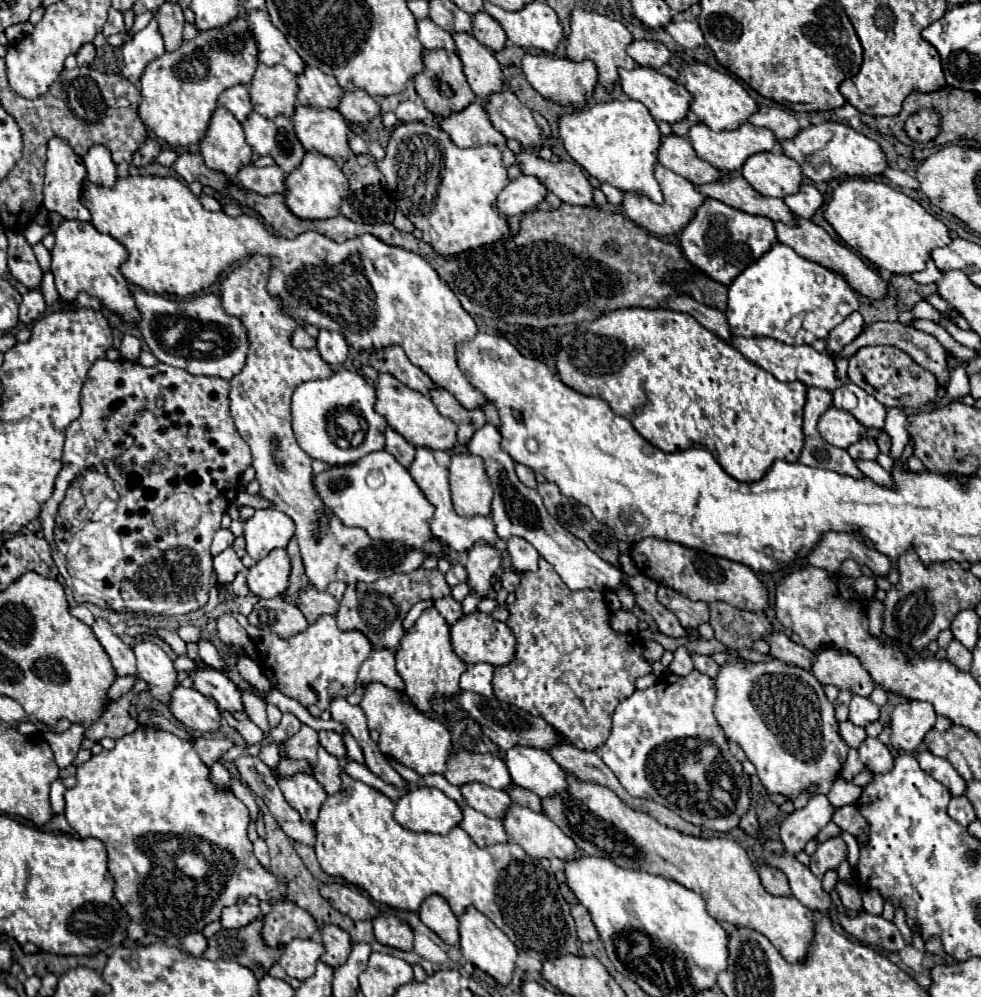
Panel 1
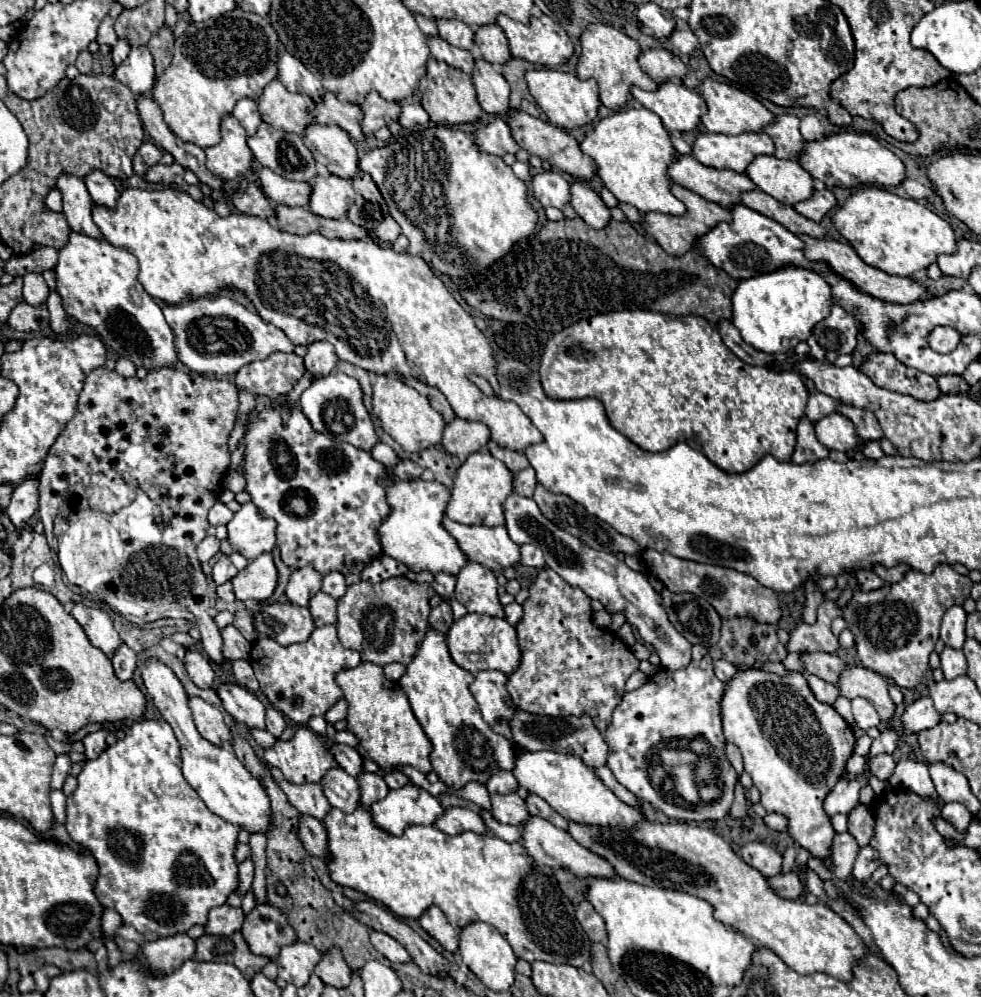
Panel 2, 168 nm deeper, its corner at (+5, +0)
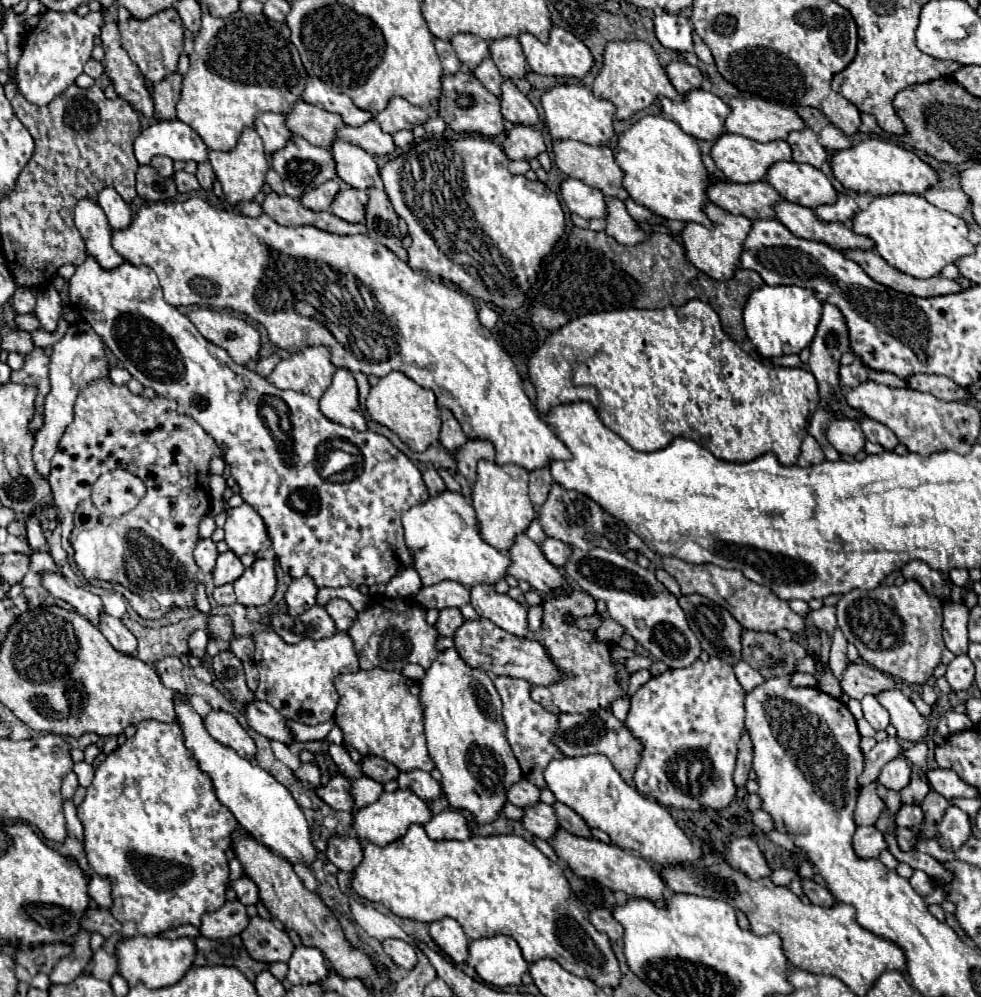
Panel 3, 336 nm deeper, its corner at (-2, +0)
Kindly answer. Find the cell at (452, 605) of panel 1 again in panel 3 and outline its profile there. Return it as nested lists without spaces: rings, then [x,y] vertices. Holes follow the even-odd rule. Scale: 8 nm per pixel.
[[[444,608],[440,610],[436,630],[440,636],[454,636],[454,632],[462,626],[464,618],[460,614],[460,608]]]

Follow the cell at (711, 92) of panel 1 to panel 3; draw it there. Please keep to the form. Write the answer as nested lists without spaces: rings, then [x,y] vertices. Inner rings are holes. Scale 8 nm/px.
[[[732,98],[728,106],[732,112],[726,118],[726,130],[756,142],[786,140],[790,132],[806,126],[792,108],[762,98]]]

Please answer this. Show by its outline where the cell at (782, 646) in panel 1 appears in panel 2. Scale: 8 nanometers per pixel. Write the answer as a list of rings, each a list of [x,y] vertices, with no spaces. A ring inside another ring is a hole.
[[[805,652],[801,654],[805,674],[815,674],[829,684],[837,684],[837,674],[845,668],[845,662],[837,654],[827,652]]]

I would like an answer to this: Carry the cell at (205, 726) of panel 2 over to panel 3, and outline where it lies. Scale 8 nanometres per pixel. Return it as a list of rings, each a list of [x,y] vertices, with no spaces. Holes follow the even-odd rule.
[[[210,712],[204,718],[204,726],[208,730],[208,734],[220,742],[222,746],[234,748],[236,754],[240,754],[246,760],[254,760],[256,756],[256,744],[254,740],[246,734],[246,730],[238,724],[238,720],[228,714],[228,712]]]

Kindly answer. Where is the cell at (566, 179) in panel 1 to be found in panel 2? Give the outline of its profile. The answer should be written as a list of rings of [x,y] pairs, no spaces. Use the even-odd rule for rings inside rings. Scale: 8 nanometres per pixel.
[[[571,180],[571,202],[573,210],[593,228],[603,228],[611,216],[597,192],[593,192],[583,180]]]

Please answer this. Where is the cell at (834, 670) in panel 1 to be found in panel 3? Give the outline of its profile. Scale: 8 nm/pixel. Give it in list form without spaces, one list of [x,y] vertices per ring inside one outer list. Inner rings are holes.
[[[886,690],[876,698],[890,712],[890,722],[898,730],[900,740],[920,742],[928,736],[928,720],[916,710],[906,694],[902,694],[900,690]]]

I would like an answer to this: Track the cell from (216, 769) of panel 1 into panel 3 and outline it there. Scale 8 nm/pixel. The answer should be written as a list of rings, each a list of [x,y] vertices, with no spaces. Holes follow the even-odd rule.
[[[188,696],[176,698],[176,712],[178,712],[178,724],[186,736],[186,746],[192,750],[200,768],[206,774],[210,774],[218,800],[234,814],[238,824],[246,832],[250,832],[252,838],[256,838],[260,844],[268,846],[274,854],[280,854],[292,864],[310,866],[316,860],[316,848],[312,844],[310,826],[300,806],[292,798],[290,790],[286,790],[274,776],[270,776],[258,764],[252,764],[250,760],[240,758],[232,748],[218,744],[206,732],[204,722],[190,706]]]

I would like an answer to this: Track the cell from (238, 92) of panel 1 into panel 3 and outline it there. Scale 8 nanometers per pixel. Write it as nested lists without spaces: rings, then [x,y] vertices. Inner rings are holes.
[[[260,114],[256,118],[256,132],[264,140],[264,148],[268,154],[274,154],[292,140],[292,132],[286,128],[284,114]]]

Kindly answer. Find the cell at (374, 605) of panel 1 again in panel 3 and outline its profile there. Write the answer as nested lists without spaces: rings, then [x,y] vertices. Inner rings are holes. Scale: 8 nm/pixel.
[[[380,600],[374,602],[368,610],[360,612],[348,636],[354,642],[354,650],[358,654],[358,662],[362,670],[384,668],[384,670],[402,670],[406,664],[420,664],[424,670],[436,660],[436,638],[438,632],[428,626],[426,610],[416,606],[416,602],[406,600]]]

